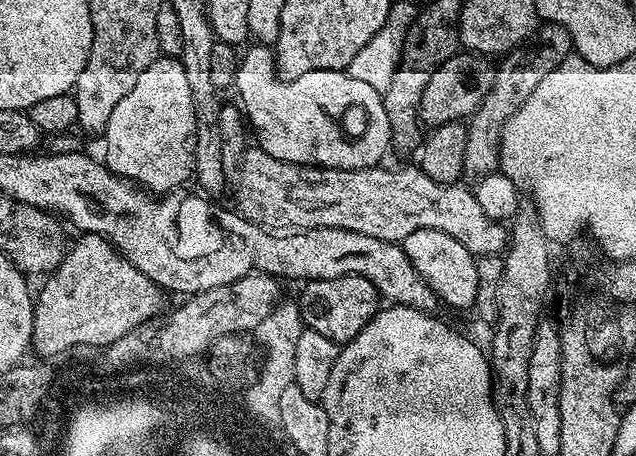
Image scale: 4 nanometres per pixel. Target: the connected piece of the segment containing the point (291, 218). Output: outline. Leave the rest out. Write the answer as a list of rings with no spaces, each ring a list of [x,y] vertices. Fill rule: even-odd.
[[[244,149],[239,163],[239,214],[271,231],[304,231],[319,228],[349,229],[402,243],[418,230],[440,230],[456,238],[469,253],[502,255],[508,248],[509,230],[500,219],[485,216],[474,193],[463,184],[443,186],[429,180],[414,165],[400,170],[383,170],[382,165],[366,170],[328,170],[301,166],[269,156],[267,150]]]

